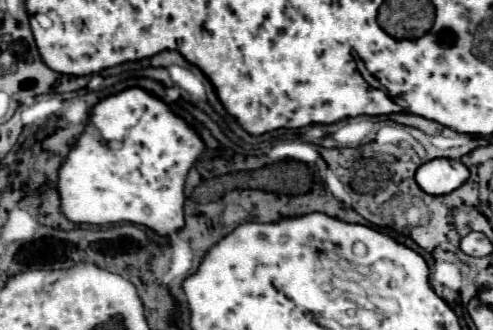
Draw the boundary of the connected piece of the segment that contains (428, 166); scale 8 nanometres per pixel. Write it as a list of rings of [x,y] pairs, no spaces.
[[[432,159],[416,171],[418,185],[430,195],[446,195],[458,189],[468,179],[468,169],[456,159]]]

